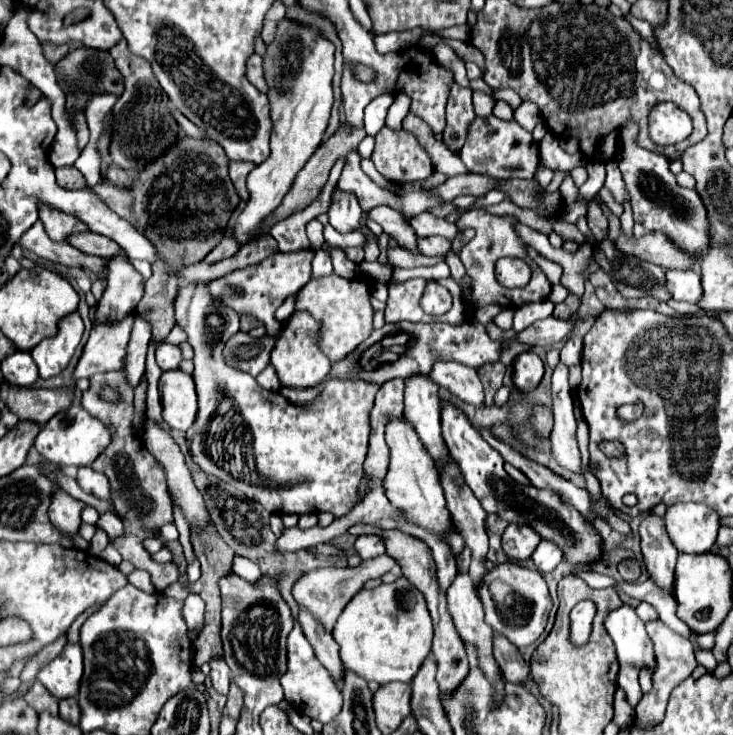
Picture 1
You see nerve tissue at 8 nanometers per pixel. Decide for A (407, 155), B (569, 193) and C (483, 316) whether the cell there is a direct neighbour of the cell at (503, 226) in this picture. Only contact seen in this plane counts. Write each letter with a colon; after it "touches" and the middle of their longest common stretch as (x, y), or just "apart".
A: apart
B: apart
C: touches (490, 303)

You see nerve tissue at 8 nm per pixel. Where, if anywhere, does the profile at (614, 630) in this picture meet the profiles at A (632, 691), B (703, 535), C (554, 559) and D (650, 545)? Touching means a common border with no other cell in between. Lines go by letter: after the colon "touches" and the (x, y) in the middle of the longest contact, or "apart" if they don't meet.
A: touches (631, 663)
B: apart
C: apart
D: apart

